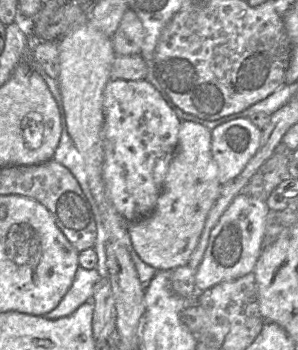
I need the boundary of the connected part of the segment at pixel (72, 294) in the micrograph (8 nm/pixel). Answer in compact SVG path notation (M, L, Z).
M78 267L73 282L59 304L50 312L42 315L47 319L58 319L72 314L80 305L91 301L94 286L101 279L95 268Z

